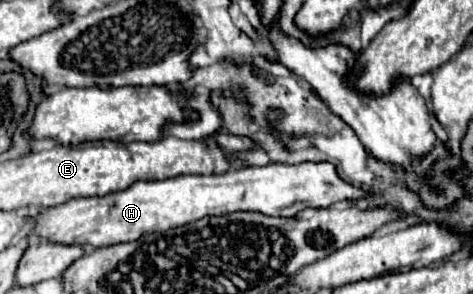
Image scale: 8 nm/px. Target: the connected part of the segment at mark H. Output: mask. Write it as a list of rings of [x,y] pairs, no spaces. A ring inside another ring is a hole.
[[[269,163],[263,167],[249,167],[249,169],[229,169],[219,175],[179,175],[165,181],[135,181],[131,187],[123,191],[115,191],[103,197],[77,197],[69,199],[61,205],[45,207],[37,215],[31,217],[33,221],[33,237],[49,243],[61,245],[93,245],[93,247],[109,247],[117,243],[137,241],[145,233],[167,231],[173,227],[181,227],[193,223],[203,217],[223,217],[235,211],[259,211],[271,217],[293,217],[297,211],[307,207],[329,207],[335,201],[355,201],[365,195],[363,189],[345,183],[331,163],[299,163],[299,165],[281,165]]]

